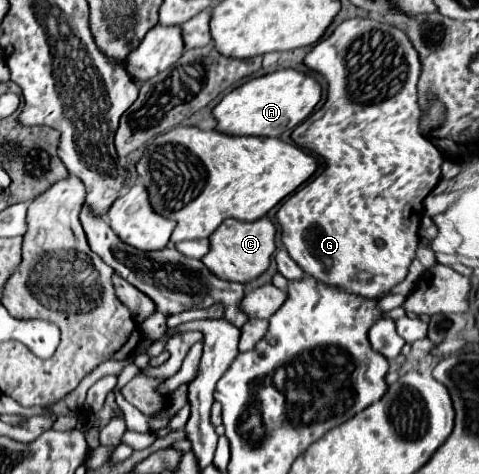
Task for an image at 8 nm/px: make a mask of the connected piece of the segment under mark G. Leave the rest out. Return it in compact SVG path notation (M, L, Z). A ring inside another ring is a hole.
M349 18L345 22L341 22L331 36L323 38L321 42L317 42L305 56L305 66L313 72L319 72L329 88L327 88L327 102L315 110L307 120L303 120L291 134L293 142L299 148L311 148L311 152L315 156L321 158L321 162L325 164L321 174L313 178L313 182L303 184L291 198L285 198L285 202L281 204L279 212L277 212L277 222L283 228L283 244L289 250L289 256L293 256L293 260L297 260L297 264L311 274L313 278L325 282L325 284L333 284L333 286L341 286L343 290L349 290L353 294L361 294L367 298L377 298L381 294L387 294L393 286L397 286L399 282L405 280L411 260L415 258L415 250L419 244L419 220L423 216L423 200L425 196L437 186L437 182L441 180L441 154L437 152L437 148L429 142L429 138L423 138L423 134L419 132L419 104L417 104L417 82L421 76L421 58L419 52L413 48L409 36L397 28L395 24L387 24L387 22L377 22L377 20L369 20L369 18Z

